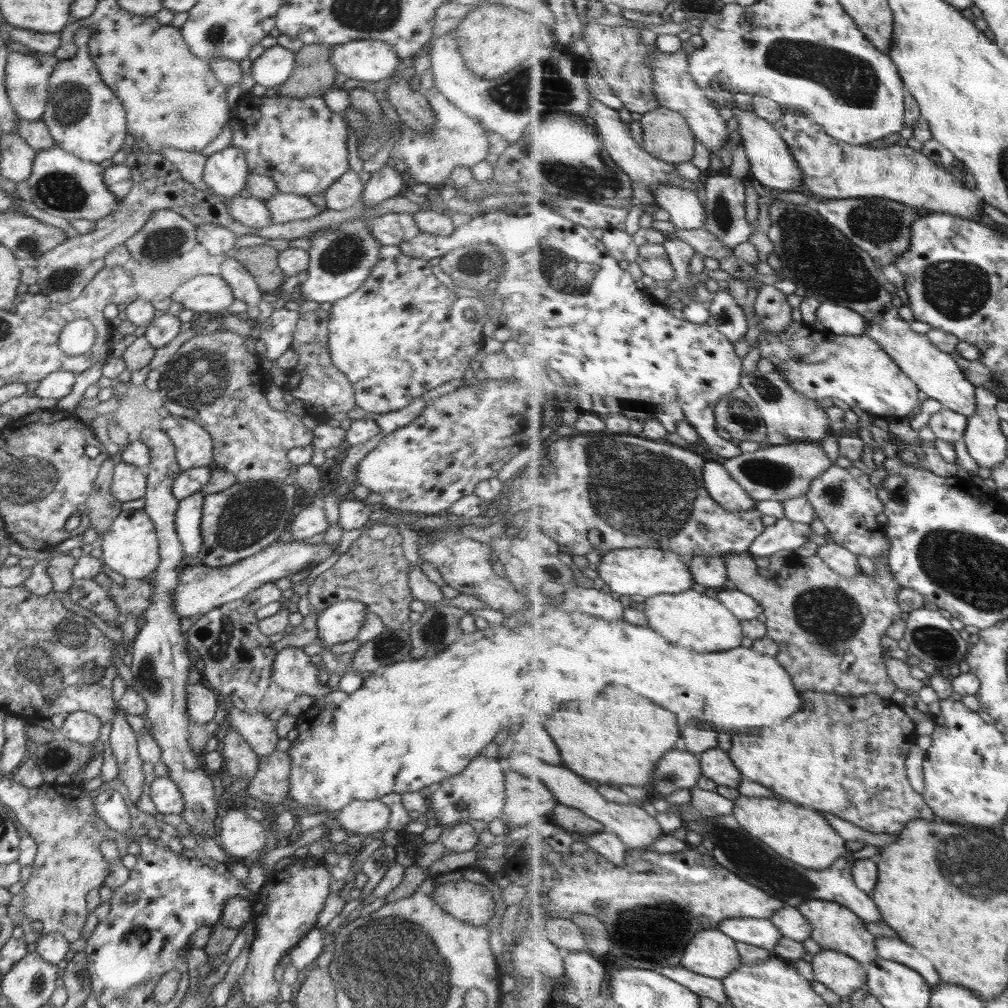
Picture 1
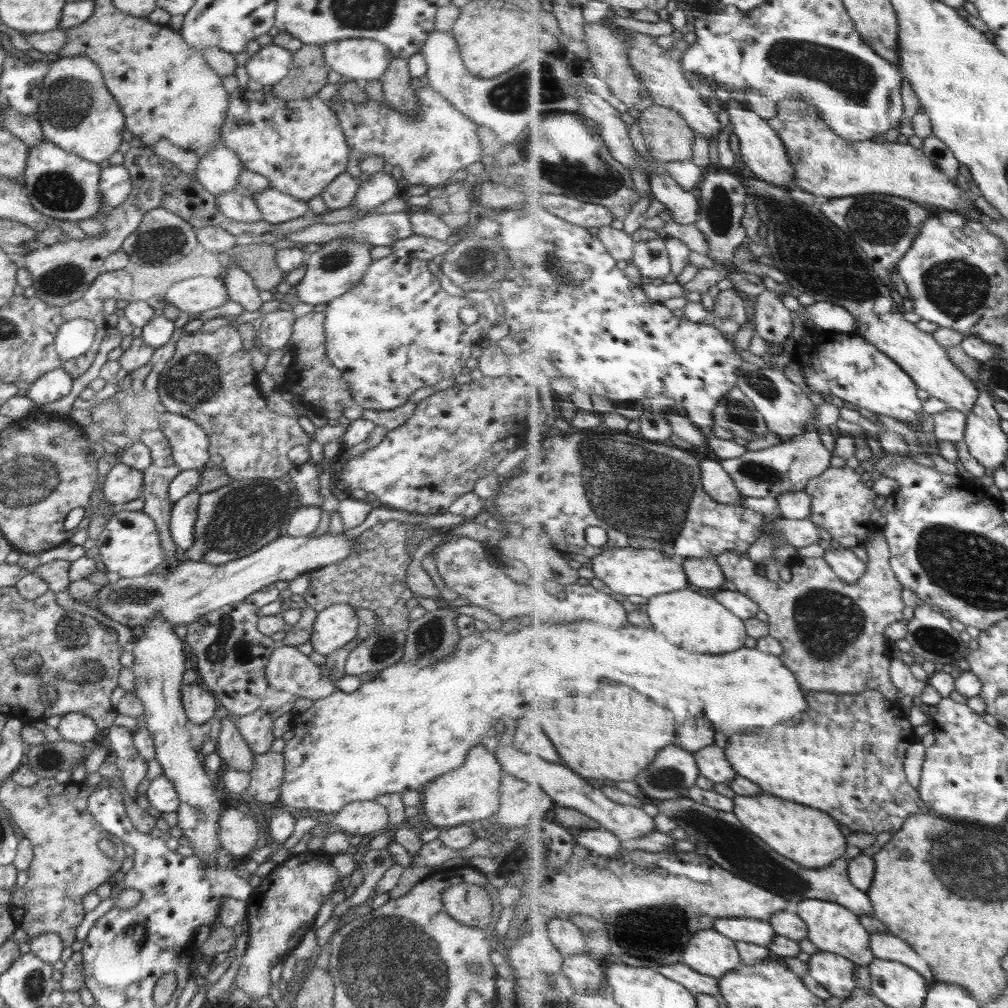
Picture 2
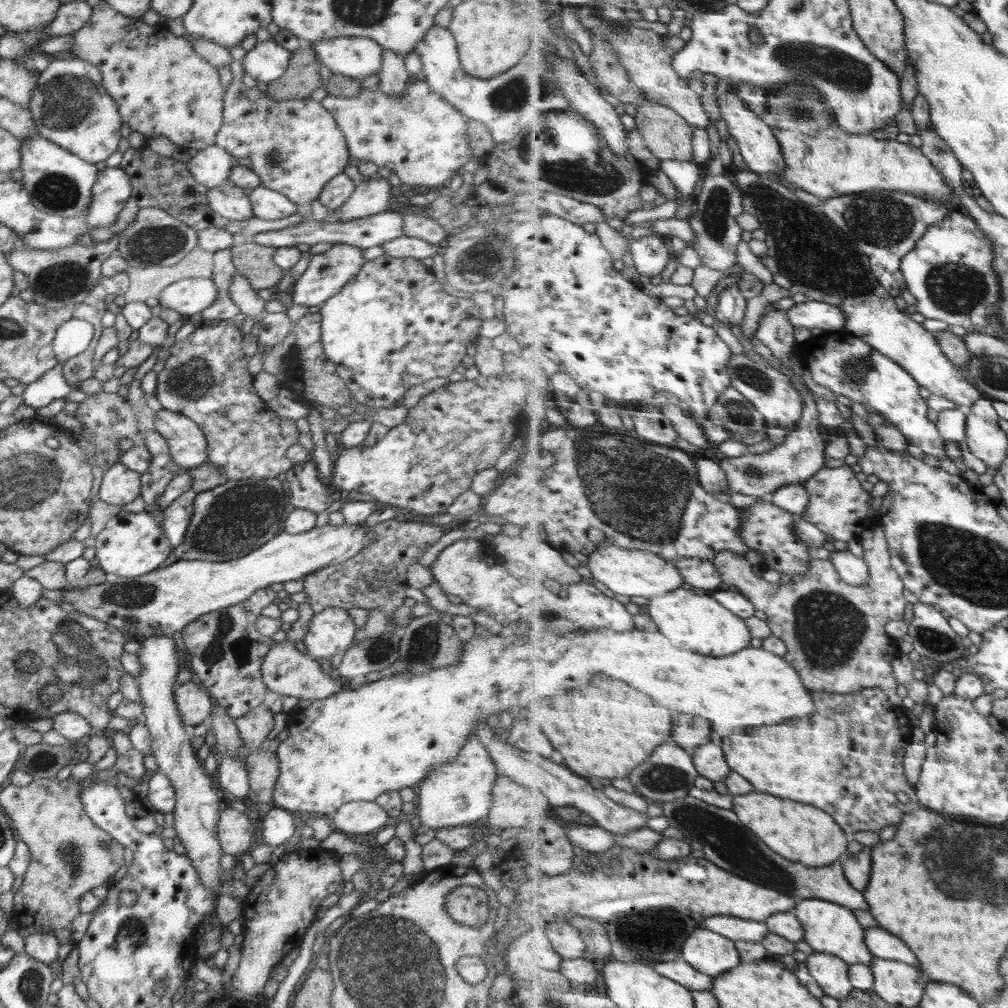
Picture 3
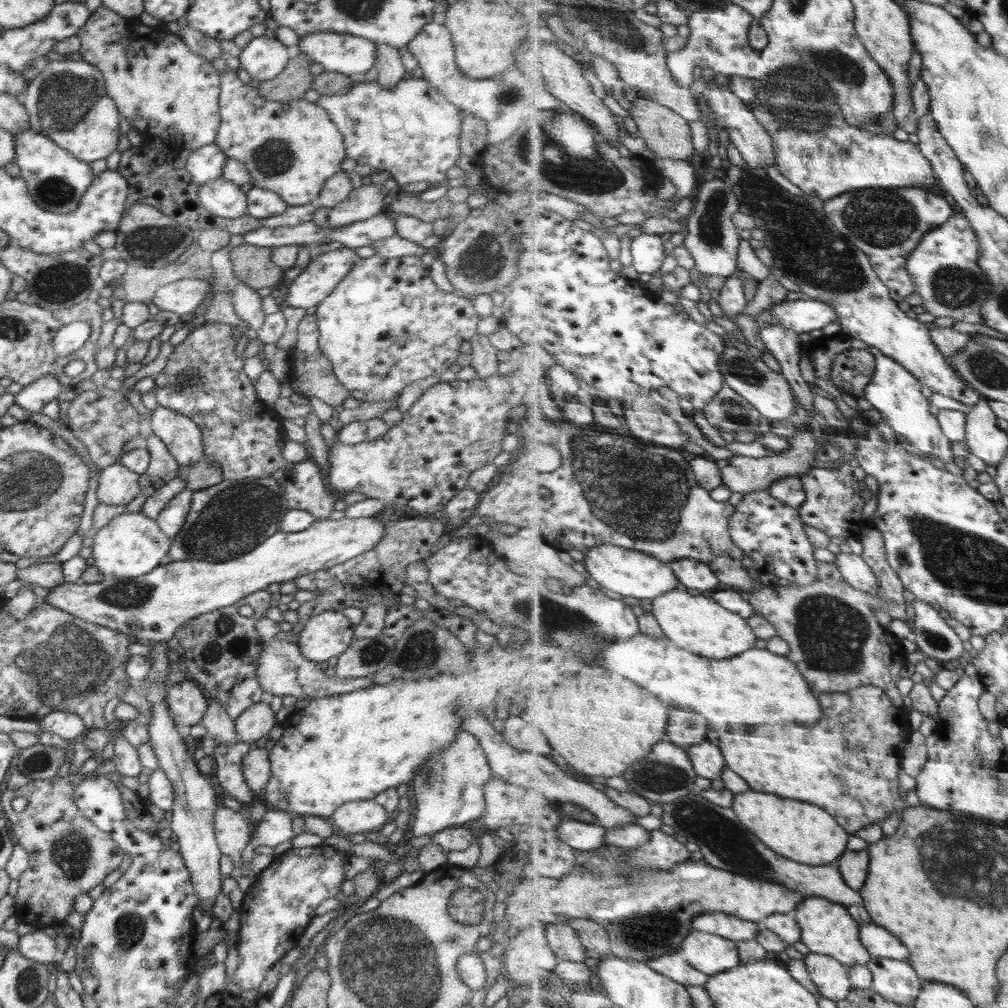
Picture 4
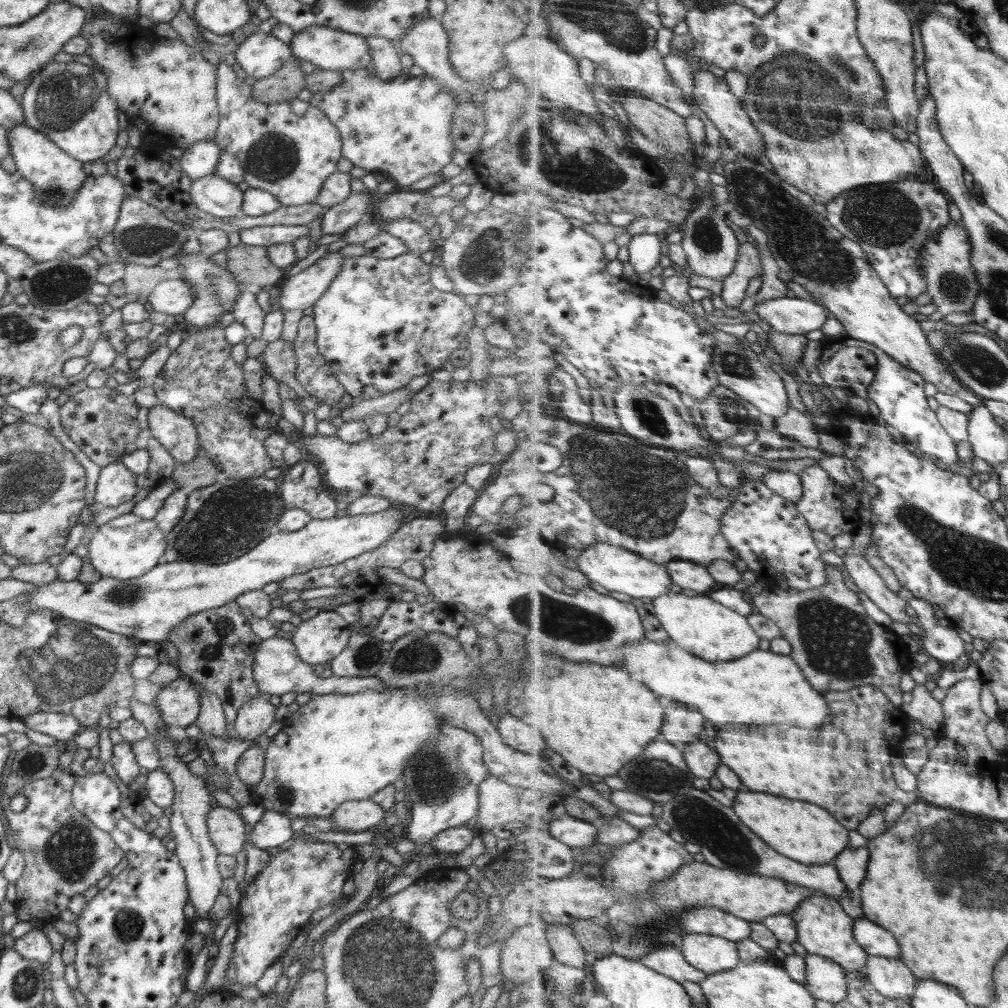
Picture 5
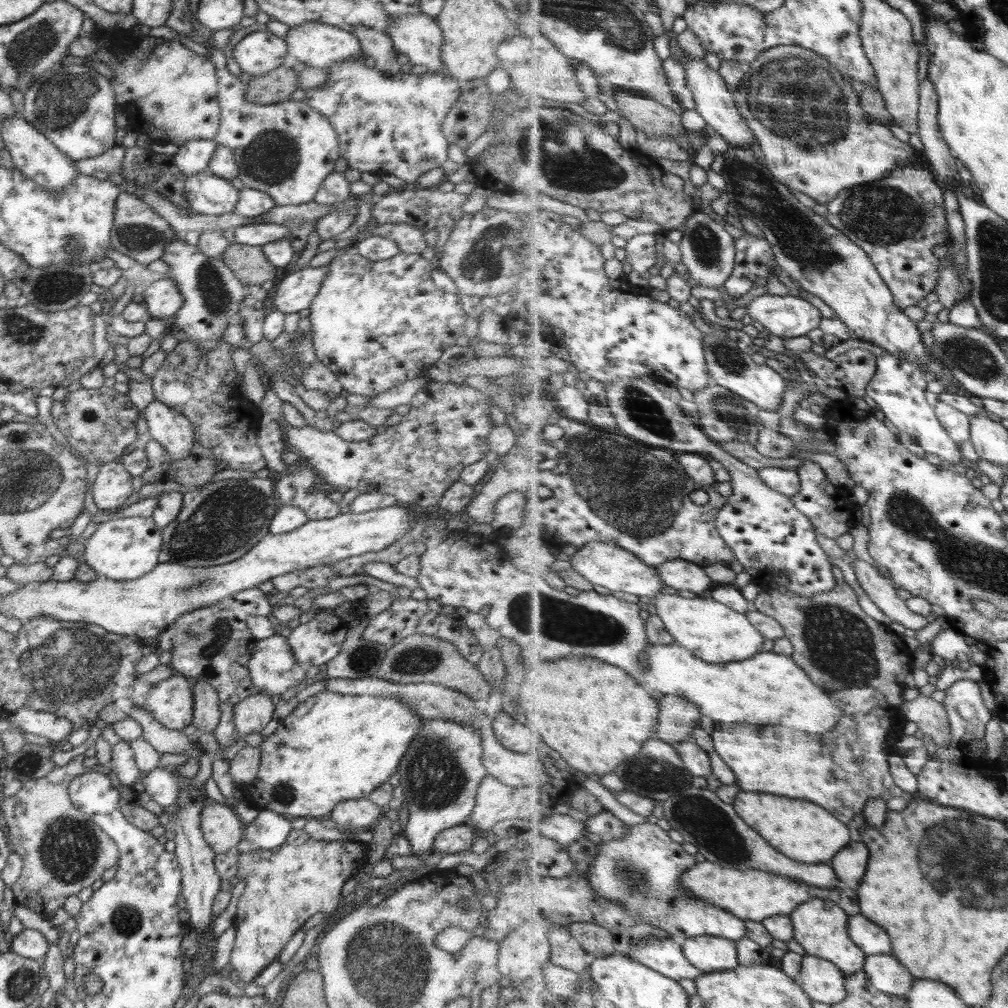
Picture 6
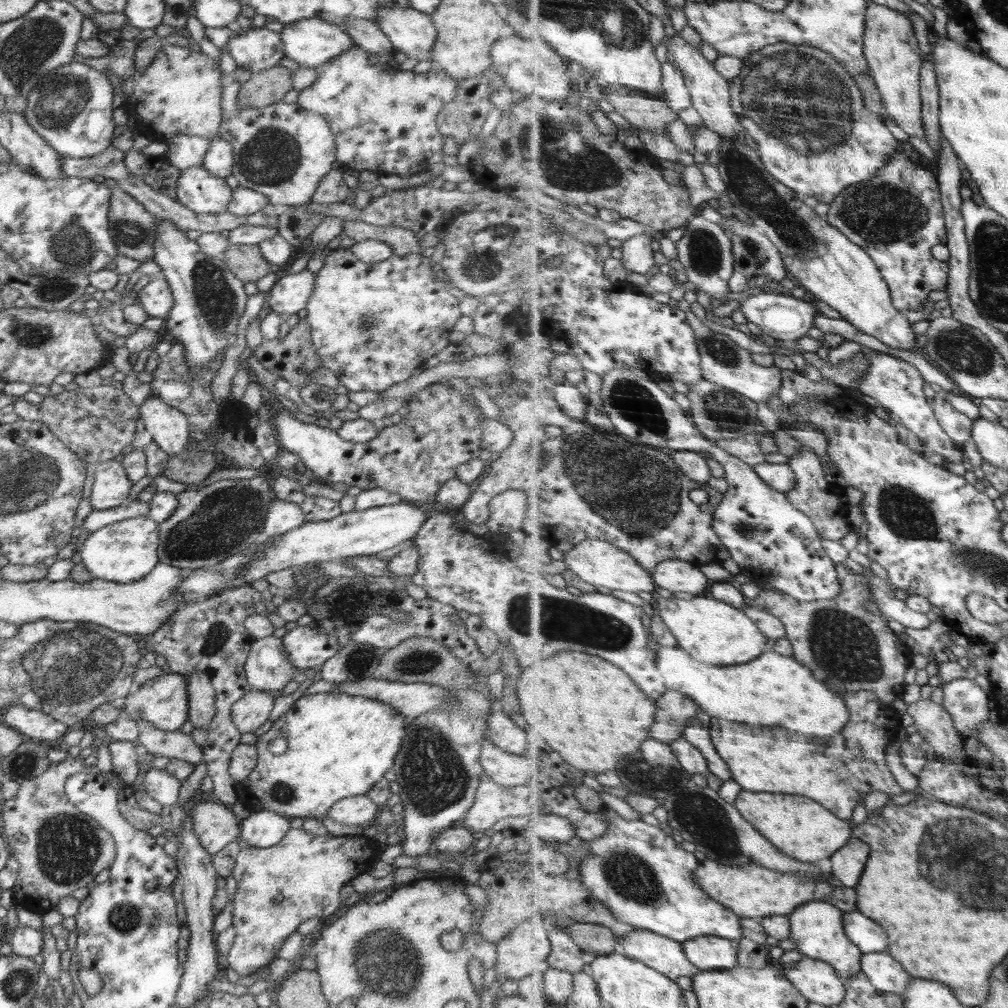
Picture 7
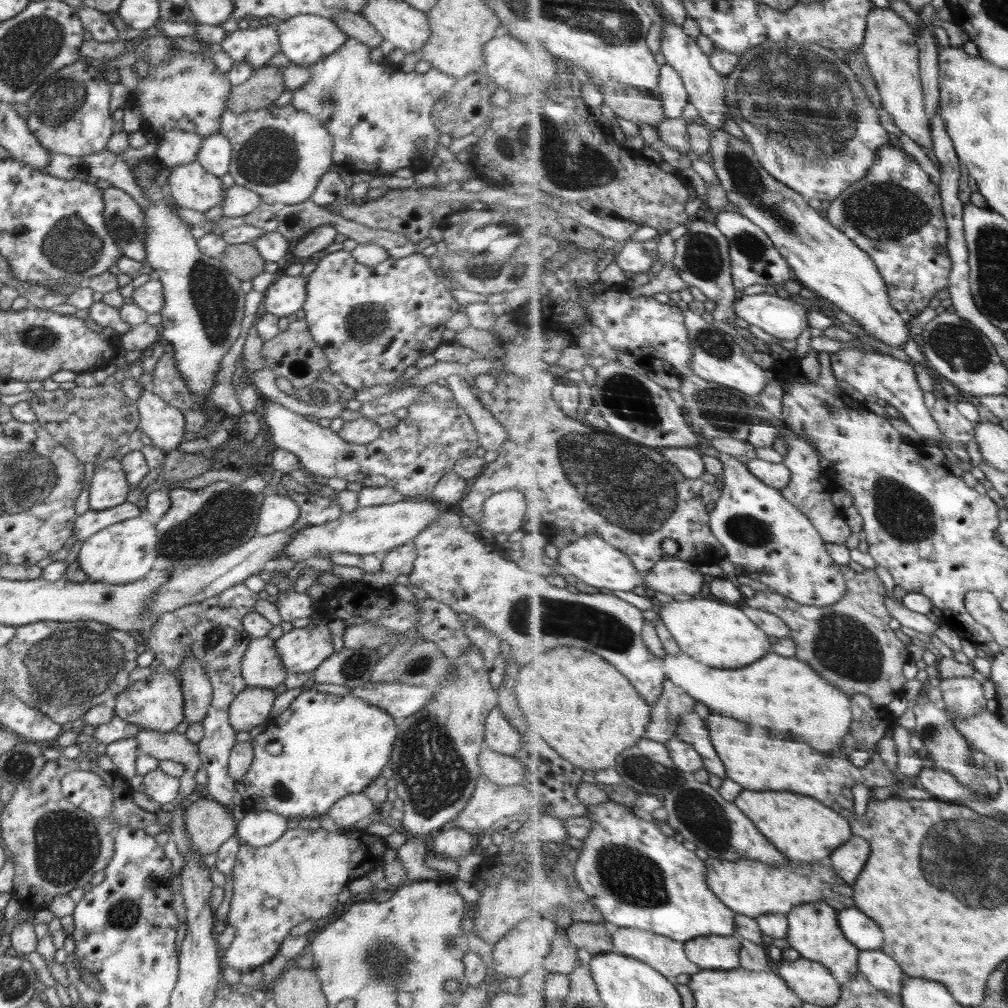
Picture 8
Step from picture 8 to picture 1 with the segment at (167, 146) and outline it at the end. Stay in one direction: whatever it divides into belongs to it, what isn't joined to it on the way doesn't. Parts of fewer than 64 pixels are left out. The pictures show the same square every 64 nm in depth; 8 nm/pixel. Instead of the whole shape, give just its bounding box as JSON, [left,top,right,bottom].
[204,146,249,197]

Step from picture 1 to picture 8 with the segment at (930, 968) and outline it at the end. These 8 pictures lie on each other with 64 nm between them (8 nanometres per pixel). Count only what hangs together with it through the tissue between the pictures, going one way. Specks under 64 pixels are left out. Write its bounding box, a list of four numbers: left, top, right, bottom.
[839,906,884,951]

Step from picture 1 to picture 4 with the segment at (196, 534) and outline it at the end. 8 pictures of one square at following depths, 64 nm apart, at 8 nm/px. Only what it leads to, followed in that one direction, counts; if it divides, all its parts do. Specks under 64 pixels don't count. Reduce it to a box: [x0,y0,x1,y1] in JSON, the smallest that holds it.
[155,489,193,541]

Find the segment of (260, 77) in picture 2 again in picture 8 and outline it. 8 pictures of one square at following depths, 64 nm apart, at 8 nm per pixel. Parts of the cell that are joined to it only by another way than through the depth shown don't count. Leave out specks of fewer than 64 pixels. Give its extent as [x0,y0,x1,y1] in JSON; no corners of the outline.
[220,24,281,70]

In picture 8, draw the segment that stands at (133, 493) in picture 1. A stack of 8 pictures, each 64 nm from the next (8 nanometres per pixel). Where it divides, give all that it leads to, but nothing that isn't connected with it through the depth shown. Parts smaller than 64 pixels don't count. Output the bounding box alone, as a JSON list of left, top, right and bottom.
[89,457,131,510]

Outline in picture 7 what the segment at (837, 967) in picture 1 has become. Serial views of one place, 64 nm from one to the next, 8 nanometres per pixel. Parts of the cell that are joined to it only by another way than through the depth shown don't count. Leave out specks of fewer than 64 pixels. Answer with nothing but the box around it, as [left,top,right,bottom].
[783,957,847,1007]

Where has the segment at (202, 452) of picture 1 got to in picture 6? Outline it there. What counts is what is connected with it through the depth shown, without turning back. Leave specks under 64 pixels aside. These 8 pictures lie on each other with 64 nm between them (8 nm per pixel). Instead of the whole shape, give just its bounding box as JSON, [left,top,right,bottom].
[141,399,196,460]

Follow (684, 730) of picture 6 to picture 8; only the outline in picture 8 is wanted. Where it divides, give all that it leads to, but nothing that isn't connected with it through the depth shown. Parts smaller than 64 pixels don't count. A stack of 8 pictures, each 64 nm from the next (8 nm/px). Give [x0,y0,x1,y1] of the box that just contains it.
[647,678,698,743]

